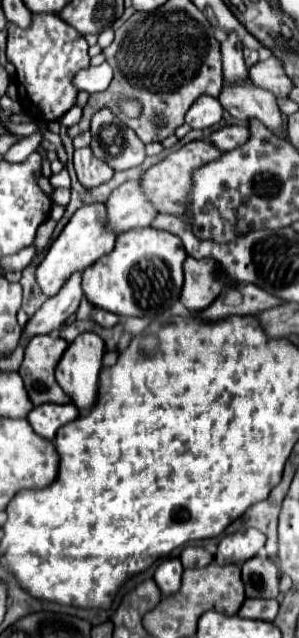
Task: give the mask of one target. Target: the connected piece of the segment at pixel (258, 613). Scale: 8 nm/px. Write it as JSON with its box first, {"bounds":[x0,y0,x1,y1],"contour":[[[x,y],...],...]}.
{"bounds":[238,599,278,621],"contour":[[[246,599],[238,611],[240,617],[260,619],[260,621],[274,621],[276,613],[278,613],[276,599]]]}

